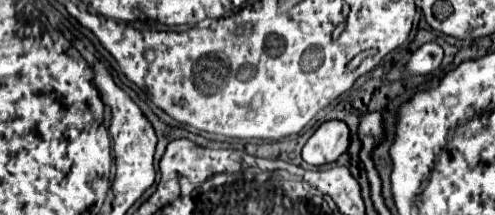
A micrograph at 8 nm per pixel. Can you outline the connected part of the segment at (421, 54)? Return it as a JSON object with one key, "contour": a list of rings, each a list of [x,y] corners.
{"contour":[[[426,43],[414,51],[408,59],[408,73],[422,75],[438,69],[442,63],[442,47],[438,43]]]}

